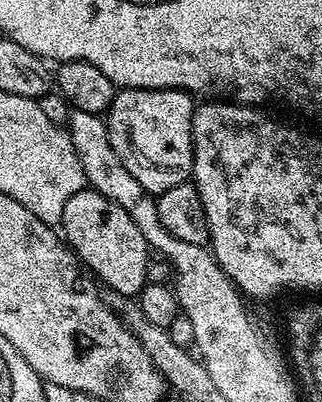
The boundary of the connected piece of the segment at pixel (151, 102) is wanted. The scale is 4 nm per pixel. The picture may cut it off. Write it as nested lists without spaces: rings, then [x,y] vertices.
[[[121,89],[105,117],[111,147],[149,193],[159,195],[190,180],[195,97],[183,89]]]

